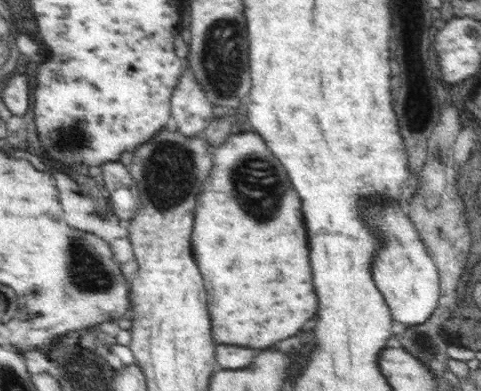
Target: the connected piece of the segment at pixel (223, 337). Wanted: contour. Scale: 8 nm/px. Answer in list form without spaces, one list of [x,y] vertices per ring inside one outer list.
[[[243,131],[231,134],[222,145],[211,147],[210,154],[212,168],[199,191],[191,247],[205,279],[213,339],[215,343],[263,349],[301,331],[319,309],[319,299],[311,283],[308,235],[301,201],[283,165],[257,133]]]

